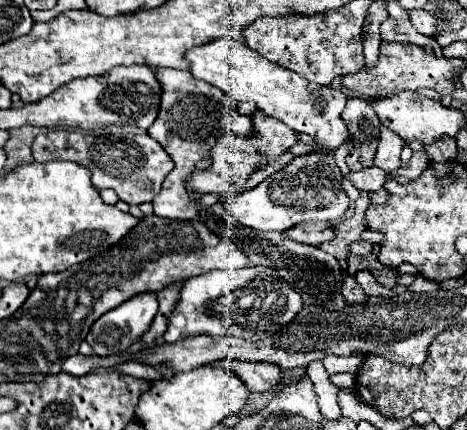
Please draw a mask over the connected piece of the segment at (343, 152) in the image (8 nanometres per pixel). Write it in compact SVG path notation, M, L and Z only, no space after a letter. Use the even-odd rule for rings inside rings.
M344 143L344 145L341 145L334 153L336 164L340 167L343 177L346 177L350 172L350 169L345 162L345 158L349 153L349 149L350 146L347 143Z

